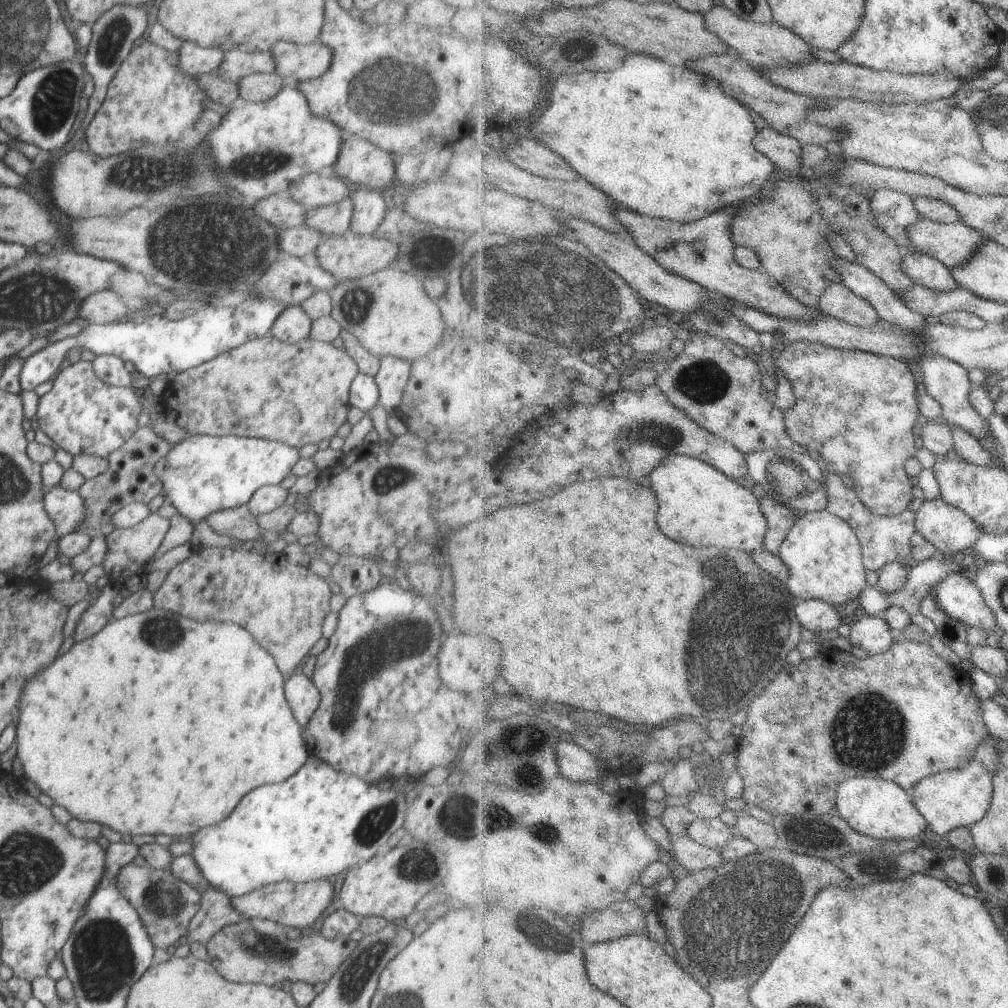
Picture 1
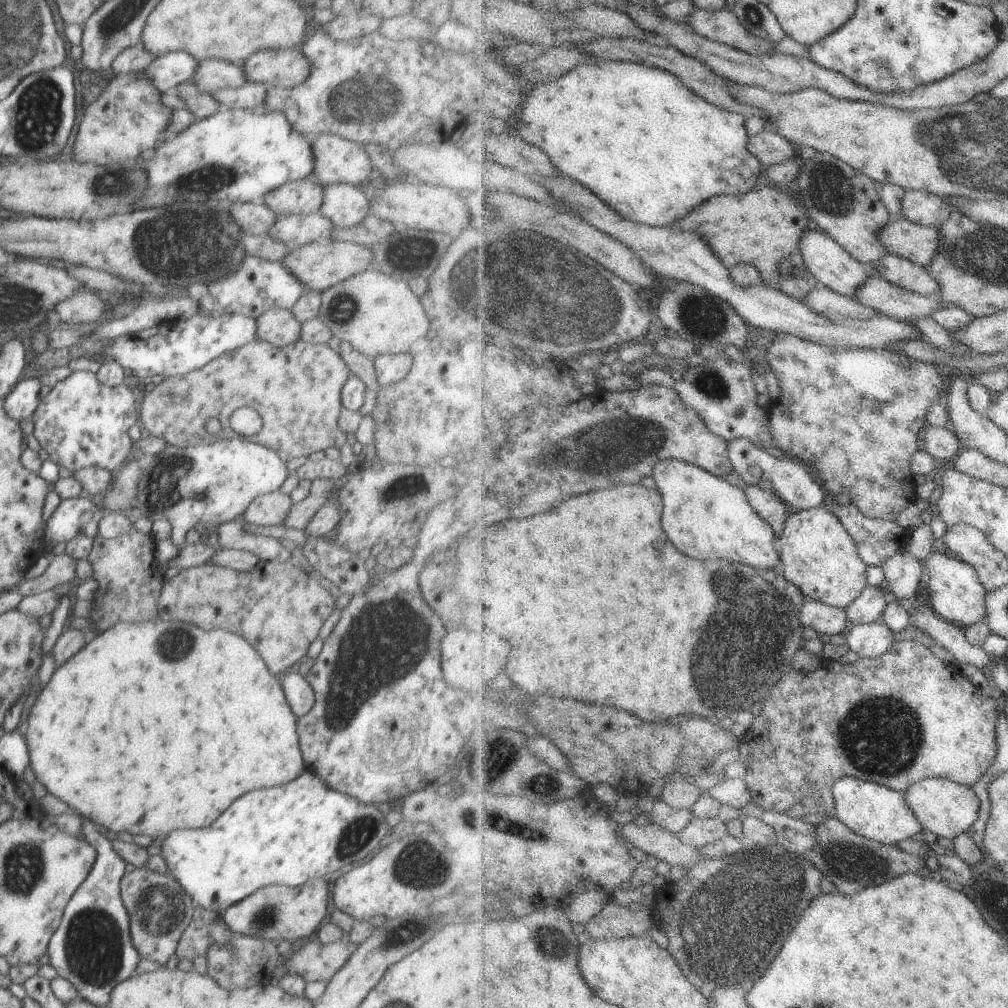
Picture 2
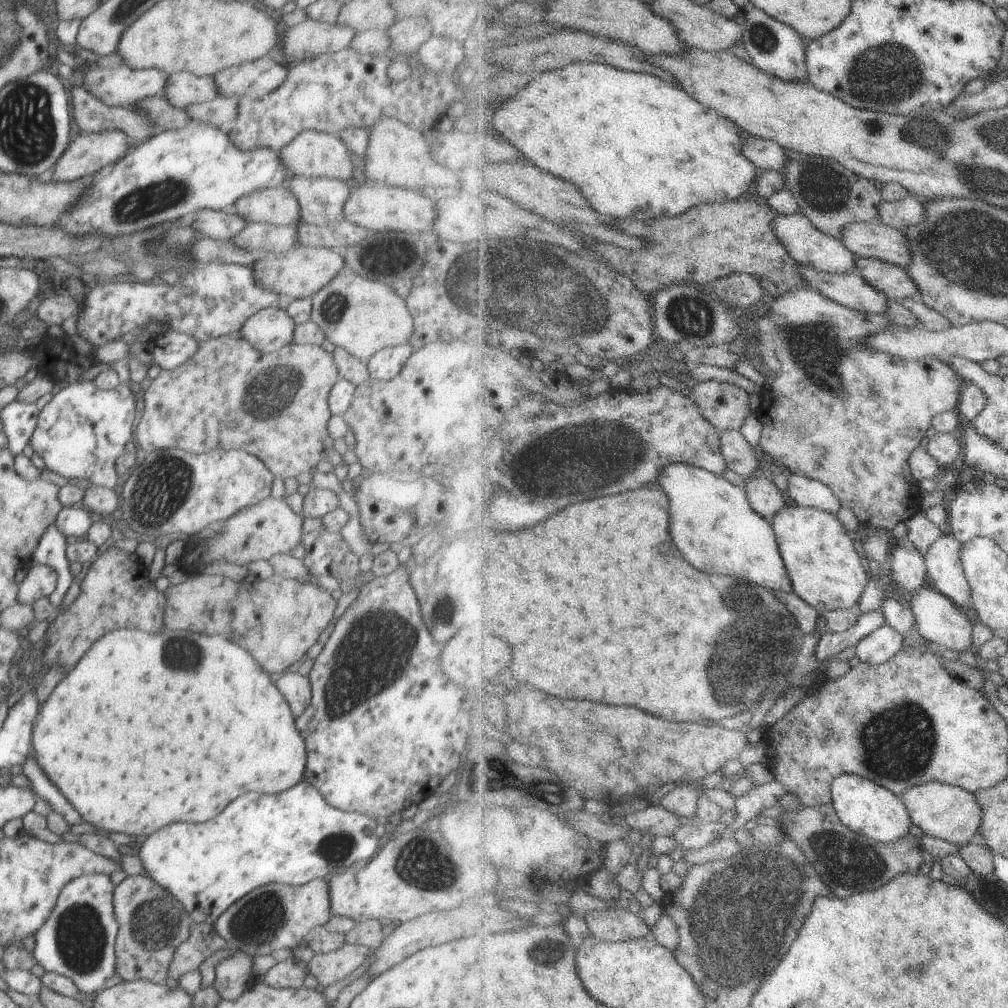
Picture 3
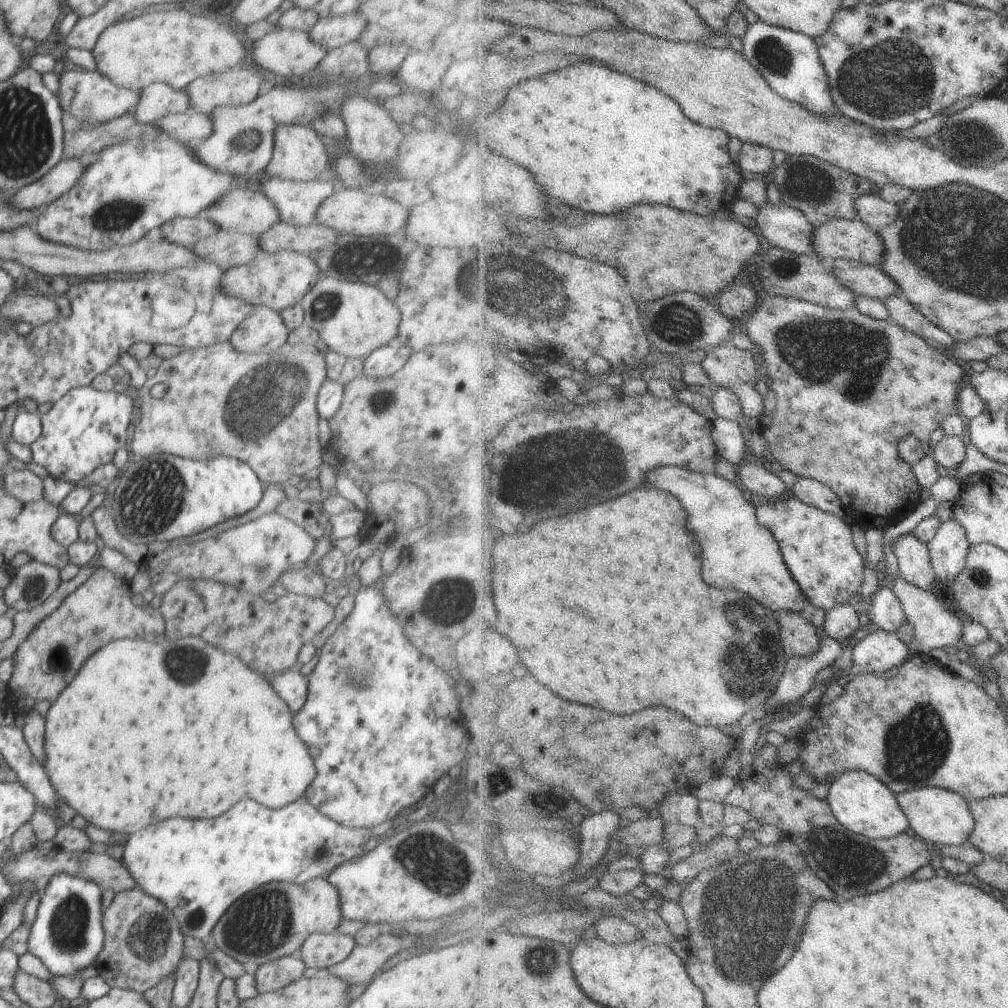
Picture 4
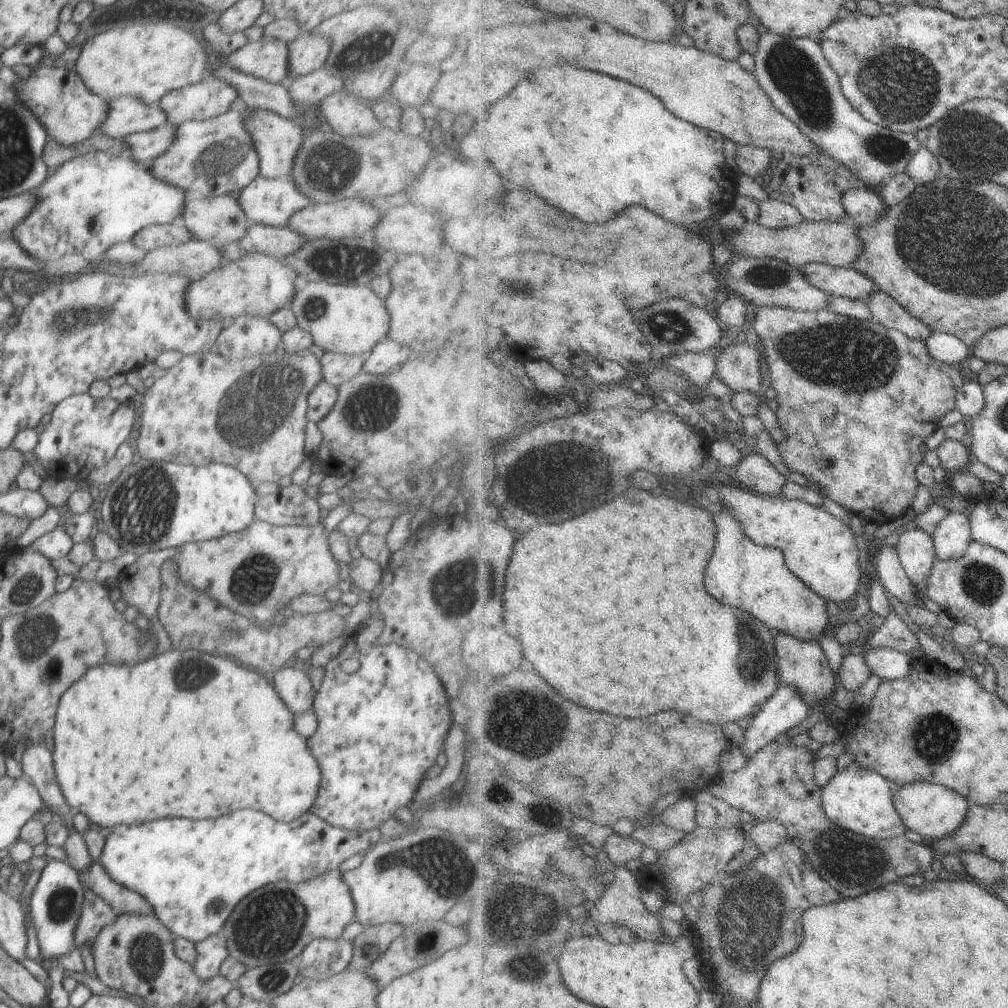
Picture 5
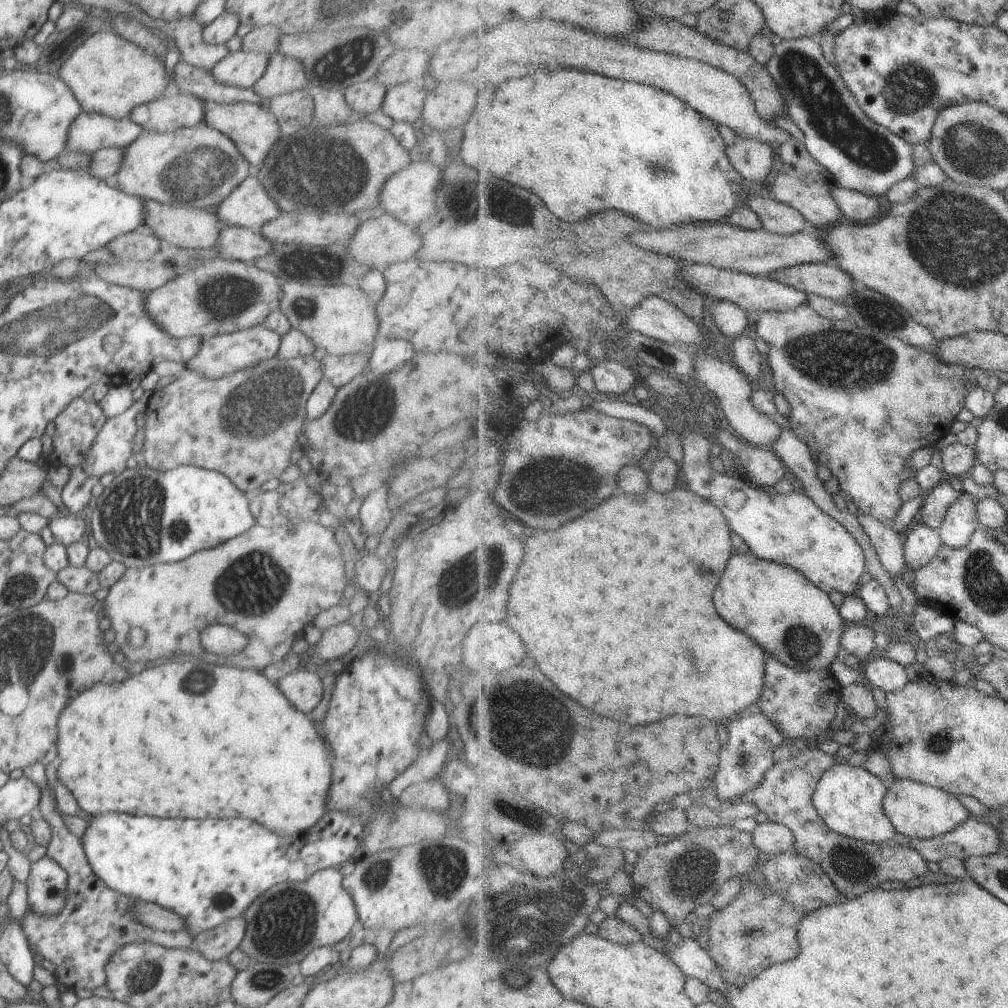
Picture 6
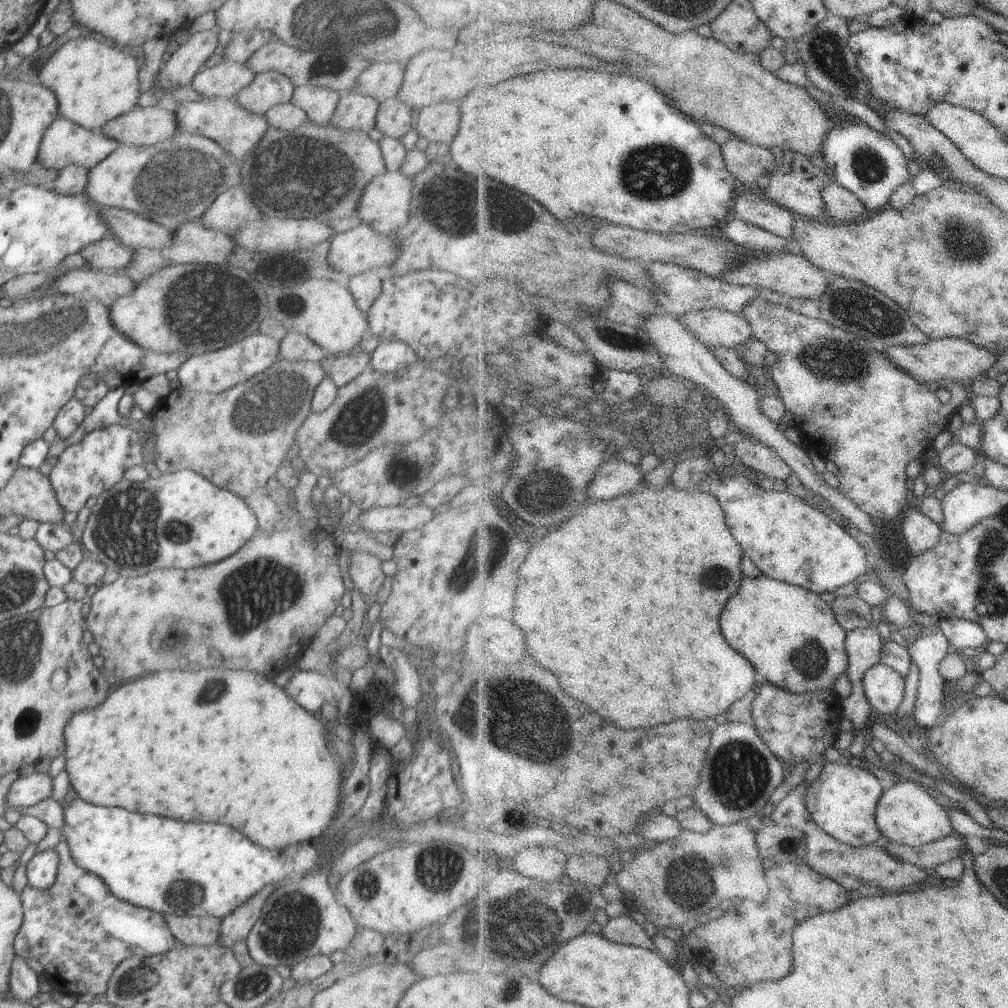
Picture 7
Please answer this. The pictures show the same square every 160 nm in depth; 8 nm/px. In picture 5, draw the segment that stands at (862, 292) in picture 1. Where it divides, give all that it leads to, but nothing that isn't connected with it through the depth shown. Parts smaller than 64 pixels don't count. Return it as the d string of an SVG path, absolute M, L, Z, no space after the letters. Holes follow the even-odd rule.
M769 198L761 203L758 222L771 229L787 229L804 224L804 213L793 204Z

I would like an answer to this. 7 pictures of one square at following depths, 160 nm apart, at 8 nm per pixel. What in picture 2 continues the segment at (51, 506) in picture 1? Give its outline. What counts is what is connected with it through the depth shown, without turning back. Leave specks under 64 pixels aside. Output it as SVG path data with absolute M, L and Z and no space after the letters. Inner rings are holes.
M87 495L61 500L45 526L44 540L51 546L46 552L51 552L58 542L68 542L78 535L96 538L103 515L98 502Z

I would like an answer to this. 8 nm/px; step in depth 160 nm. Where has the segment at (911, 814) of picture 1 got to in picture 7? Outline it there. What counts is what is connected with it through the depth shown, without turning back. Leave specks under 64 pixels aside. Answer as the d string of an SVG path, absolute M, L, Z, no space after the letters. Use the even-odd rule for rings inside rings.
M843 760L829 762L810 786L807 805L812 818L826 832L852 846L864 848L874 845L874 842L882 838L883 832L879 827L877 815L885 792L882 778L874 773L870 766L855 767Z

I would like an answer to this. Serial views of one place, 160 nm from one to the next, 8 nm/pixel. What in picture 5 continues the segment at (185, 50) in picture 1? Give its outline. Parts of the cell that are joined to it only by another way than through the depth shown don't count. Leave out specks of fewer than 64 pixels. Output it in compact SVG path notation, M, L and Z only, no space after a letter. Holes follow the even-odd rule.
M38 66L28 78L15 80L16 96L29 108L47 135L60 146L81 147L95 141L100 123L108 114L108 101L91 93L69 66Z

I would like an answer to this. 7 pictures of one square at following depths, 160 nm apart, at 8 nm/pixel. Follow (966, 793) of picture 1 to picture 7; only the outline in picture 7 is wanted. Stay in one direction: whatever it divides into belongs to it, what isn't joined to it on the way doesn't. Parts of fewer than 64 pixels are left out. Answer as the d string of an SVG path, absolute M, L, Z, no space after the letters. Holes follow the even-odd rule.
M902 781L896 783L891 789L887 789L883 794L877 819L883 835L890 842L922 847L954 832L948 813L944 809L944 804L937 802L920 783Z

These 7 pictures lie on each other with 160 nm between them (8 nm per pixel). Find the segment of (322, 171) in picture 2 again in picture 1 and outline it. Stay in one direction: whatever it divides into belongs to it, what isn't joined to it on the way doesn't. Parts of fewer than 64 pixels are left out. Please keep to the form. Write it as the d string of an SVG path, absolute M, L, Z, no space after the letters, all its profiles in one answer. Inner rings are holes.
M357 134L342 142L340 156L330 171L360 186L382 188L394 178L394 162L390 152Z

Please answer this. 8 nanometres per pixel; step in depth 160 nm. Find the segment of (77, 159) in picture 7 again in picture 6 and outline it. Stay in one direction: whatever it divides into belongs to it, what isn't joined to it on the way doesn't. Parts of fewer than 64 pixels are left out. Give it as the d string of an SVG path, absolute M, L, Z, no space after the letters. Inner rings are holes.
M80 113L67 132L66 153L92 154L103 148L124 149L144 132L128 117L114 120L98 113Z

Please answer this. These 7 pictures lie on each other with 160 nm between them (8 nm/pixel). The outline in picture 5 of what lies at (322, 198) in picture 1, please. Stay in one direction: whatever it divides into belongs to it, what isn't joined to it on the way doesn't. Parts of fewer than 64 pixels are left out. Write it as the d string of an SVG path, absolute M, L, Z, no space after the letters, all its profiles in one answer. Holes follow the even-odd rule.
M236 194L215 197L189 197L184 201L181 218L184 225L192 232L193 240L206 240L220 246L241 240L248 232L251 223L246 218L242 206L238 204Z

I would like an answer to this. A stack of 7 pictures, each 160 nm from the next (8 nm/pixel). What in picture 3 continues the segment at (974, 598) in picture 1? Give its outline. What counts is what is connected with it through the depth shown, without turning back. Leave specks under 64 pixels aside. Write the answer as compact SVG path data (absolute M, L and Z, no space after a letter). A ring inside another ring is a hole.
M945 532L930 545L924 554L927 583L961 610L971 614L970 587L963 573L960 556L962 545L952 534Z

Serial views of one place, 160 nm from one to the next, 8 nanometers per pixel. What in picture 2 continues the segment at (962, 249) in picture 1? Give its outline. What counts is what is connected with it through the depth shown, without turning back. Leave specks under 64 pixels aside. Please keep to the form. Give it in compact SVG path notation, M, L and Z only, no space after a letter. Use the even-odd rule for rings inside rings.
M898 219L879 232L881 243L890 255L910 259L925 267L939 248L939 227L927 227L908 219Z

